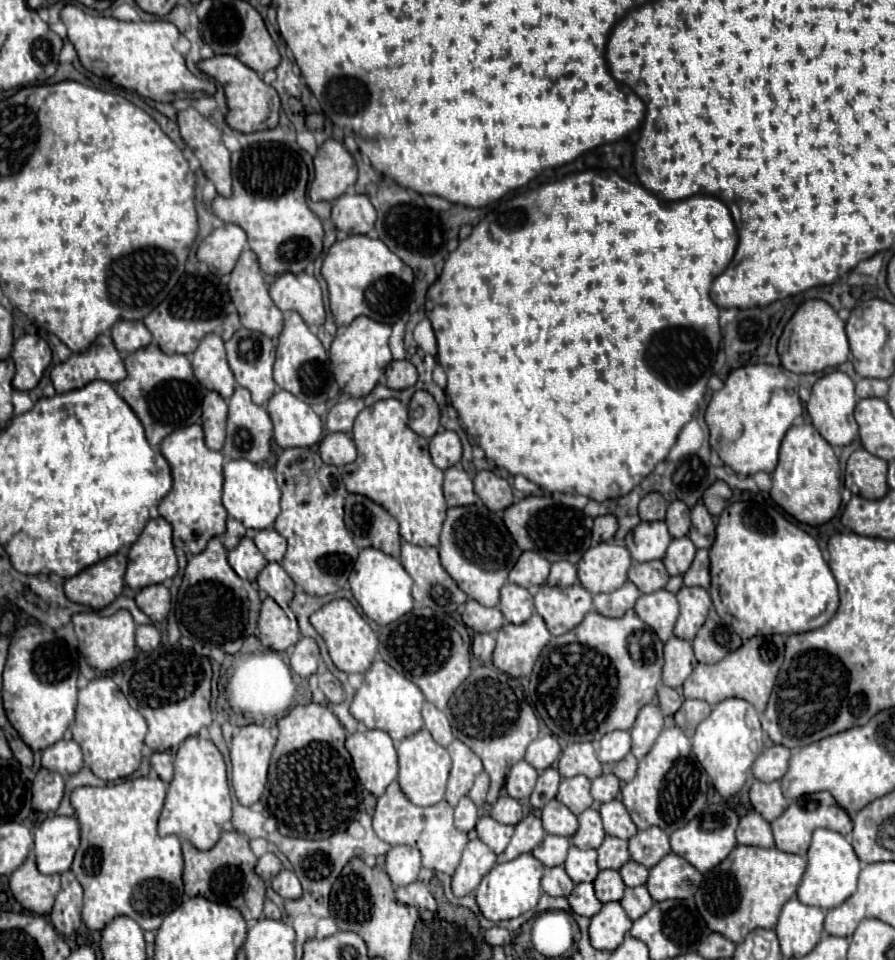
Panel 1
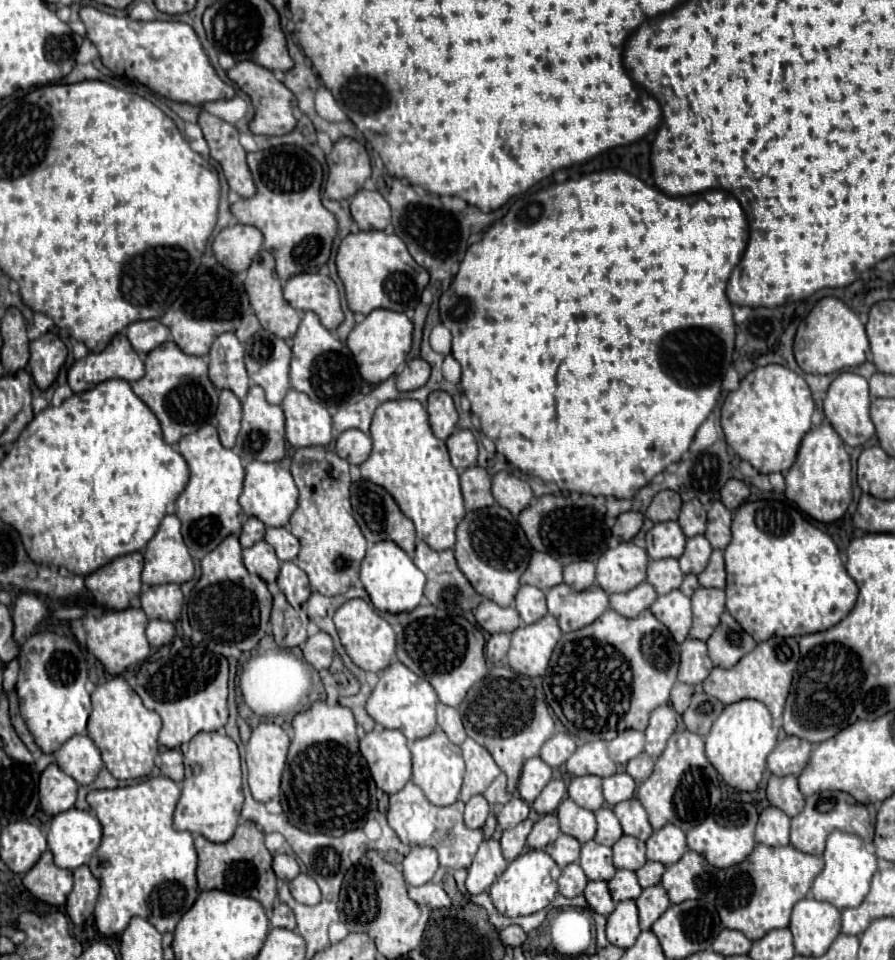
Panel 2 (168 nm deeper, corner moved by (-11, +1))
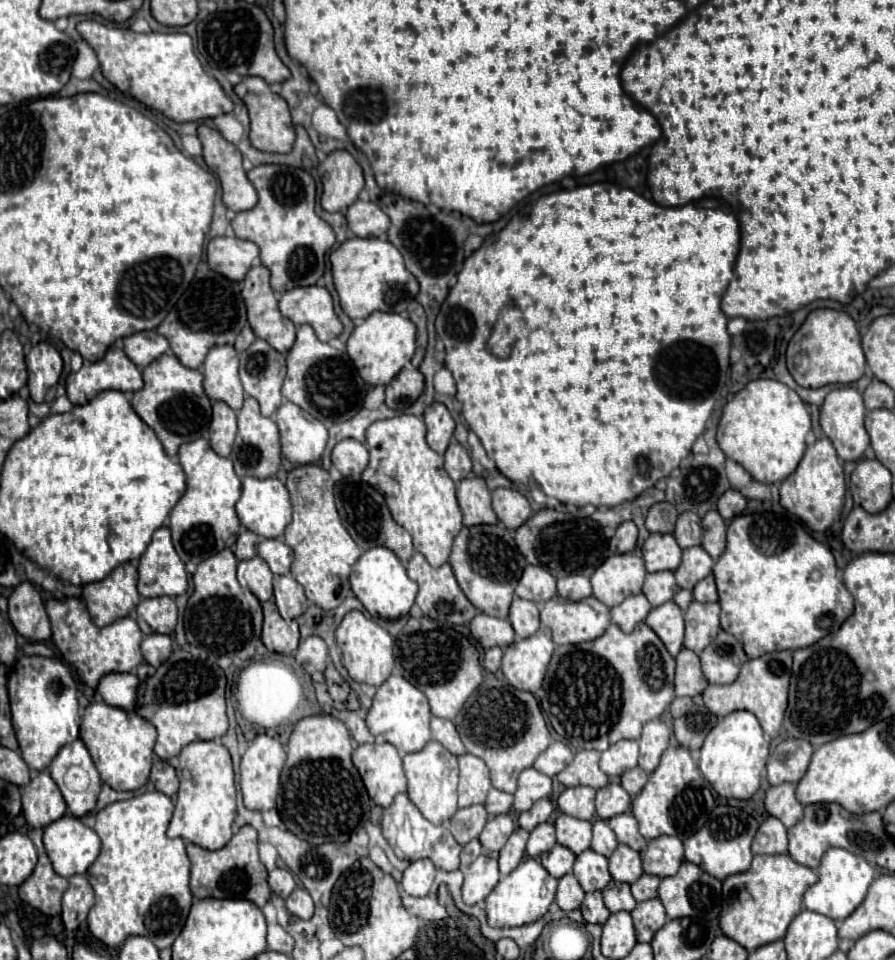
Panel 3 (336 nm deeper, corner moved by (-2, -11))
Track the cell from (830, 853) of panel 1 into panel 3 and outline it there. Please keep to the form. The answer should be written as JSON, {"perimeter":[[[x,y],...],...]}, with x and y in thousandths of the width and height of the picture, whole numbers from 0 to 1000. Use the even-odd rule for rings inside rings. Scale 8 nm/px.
{"perimeter":[[[927,884],[916,899],[916,916],[898,930],[898,945],[918,951],[932,959],[945,957],[968,934],[968,928],[977,916],[977,903],[968,899],[965,893],[952,891],[945,884]]]}

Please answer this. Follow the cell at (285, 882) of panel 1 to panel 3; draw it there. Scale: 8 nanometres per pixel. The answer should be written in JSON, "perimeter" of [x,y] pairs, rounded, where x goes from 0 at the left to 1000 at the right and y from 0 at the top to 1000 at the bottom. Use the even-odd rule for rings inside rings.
{"perimeter":[[[328,926],[320,936],[320,947],[333,957],[346,957],[351,953],[351,941],[342,926]]]}

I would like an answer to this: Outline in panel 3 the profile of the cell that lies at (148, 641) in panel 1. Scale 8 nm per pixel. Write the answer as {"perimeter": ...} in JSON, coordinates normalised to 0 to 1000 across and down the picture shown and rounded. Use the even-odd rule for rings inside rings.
{"perimeter":[[[161,661],[159,666],[159,682],[170,695],[179,695],[192,680],[190,661]]]}

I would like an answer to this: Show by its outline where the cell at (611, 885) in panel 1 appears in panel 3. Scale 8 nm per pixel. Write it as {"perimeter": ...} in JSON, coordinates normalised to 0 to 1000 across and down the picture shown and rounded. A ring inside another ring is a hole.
{"perimeter":[[[682,918],[679,924],[673,930],[675,930],[675,941],[677,941],[677,945],[679,945],[682,951],[706,949],[711,945],[711,936],[706,934],[702,920]]]}

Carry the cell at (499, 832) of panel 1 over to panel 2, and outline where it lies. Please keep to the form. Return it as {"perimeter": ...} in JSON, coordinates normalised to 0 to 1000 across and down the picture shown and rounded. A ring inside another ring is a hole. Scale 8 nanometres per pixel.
{"perimeter":[[[587,853],[580,859],[562,866],[562,870],[560,870],[560,884],[562,884],[562,893],[566,897],[573,897],[587,884],[587,874],[589,874],[593,861],[596,861],[596,857],[591,853]]]}

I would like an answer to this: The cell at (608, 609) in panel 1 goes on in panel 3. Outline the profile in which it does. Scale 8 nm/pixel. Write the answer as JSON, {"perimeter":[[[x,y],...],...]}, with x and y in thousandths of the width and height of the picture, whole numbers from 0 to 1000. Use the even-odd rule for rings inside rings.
{"perimeter":[[[717,618],[704,620],[693,630],[682,634],[684,649],[688,649],[697,659],[704,659],[713,649],[717,649],[722,645],[726,634],[728,634],[728,630],[724,628],[724,624]]]}

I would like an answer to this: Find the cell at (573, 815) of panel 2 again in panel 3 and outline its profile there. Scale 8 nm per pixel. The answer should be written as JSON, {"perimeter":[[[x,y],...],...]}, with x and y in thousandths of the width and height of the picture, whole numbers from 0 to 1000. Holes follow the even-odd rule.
{"perimeter":[[[626,849],[621,853],[621,872],[623,878],[635,882],[639,889],[648,891],[650,886],[659,884],[661,876],[661,857],[641,853],[637,849]]]}

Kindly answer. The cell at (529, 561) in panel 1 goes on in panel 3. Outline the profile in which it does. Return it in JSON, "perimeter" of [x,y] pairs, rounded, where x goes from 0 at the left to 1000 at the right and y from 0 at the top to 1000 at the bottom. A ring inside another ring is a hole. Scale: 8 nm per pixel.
{"perimeter":[[[590,589],[577,611],[577,620],[597,628],[608,628],[621,620],[621,603],[606,591]]]}

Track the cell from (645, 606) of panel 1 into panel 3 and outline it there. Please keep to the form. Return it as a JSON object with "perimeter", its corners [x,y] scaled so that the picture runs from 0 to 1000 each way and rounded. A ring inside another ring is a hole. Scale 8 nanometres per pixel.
{"perimeter":[[[746,626],[726,636],[726,641],[722,643],[722,651],[740,666],[740,670],[744,672],[749,682],[755,684],[764,670],[764,639],[762,639],[762,634],[753,626]]]}

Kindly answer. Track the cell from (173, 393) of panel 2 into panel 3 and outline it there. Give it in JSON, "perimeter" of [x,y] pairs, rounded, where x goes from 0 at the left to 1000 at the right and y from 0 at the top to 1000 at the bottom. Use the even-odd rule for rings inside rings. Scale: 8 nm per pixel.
{"perimeter":[[[183,368],[161,384],[161,403],[150,409],[147,424],[179,455],[185,472],[194,476],[203,461],[232,453],[237,420],[226,405],[226,389],[206,382],[194,368]]]}

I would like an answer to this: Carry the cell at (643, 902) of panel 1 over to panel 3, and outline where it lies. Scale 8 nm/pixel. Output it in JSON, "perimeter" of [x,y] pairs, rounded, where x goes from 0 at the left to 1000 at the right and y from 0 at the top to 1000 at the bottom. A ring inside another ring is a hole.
{"perimeter":[[[724,936],[711,943],[706,949],[708,966],[711,966],[711,976],[715,982],[726,982],[731,972],[744,964],[744,949],[737,936]]]}

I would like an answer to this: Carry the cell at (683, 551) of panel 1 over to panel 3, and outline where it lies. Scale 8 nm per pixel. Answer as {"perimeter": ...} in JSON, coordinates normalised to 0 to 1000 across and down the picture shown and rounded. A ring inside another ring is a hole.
{"perimeter":[[[769,570],[762,578],[762,589],[753,595],[758,611],[773,614],[780,605],[796,597],[798,582],[784,570]]]}

